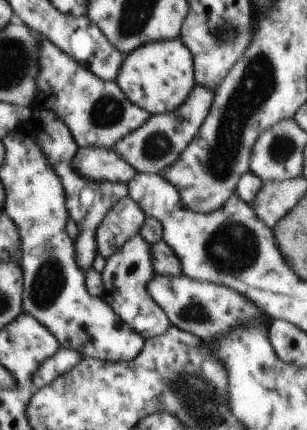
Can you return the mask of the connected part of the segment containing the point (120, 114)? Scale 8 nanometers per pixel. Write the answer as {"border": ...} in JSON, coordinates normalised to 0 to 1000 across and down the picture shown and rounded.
{"border":[[[121,84],[134,109],[127,170],[114,179],[134,226],[127,237],[153,256],[176,258],[218,291],[254,342],[365,344],[388,323],[459,295],[492,272],[472,253],[414,230],[378,186],[342,188],[303,174],[264,147],[186,114],[160,91]]]}

